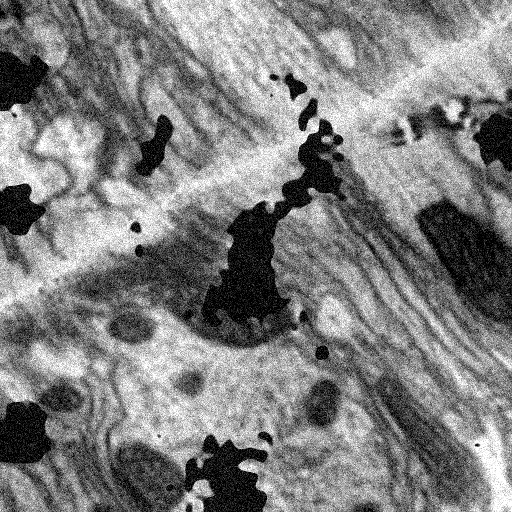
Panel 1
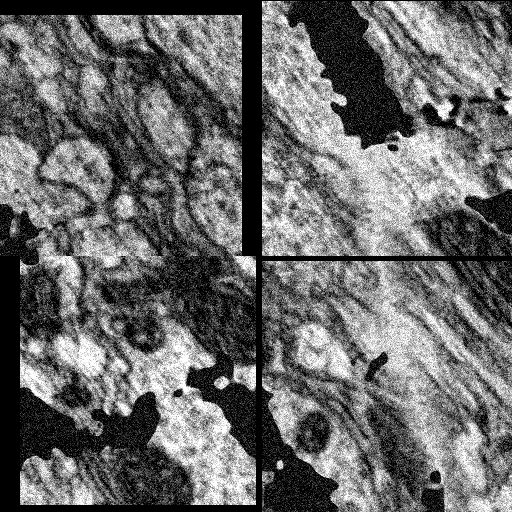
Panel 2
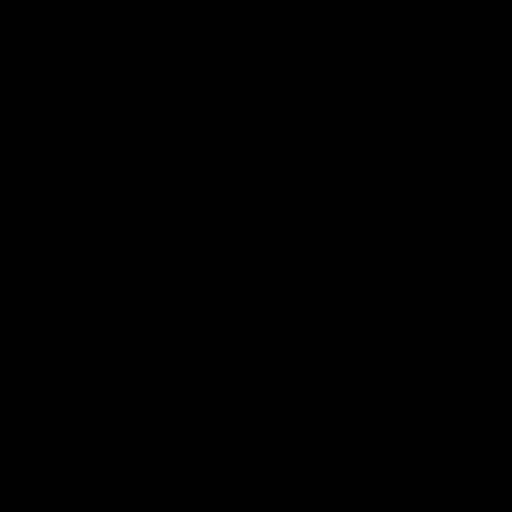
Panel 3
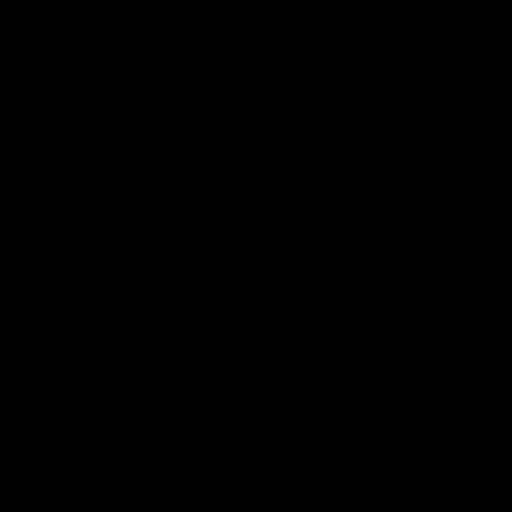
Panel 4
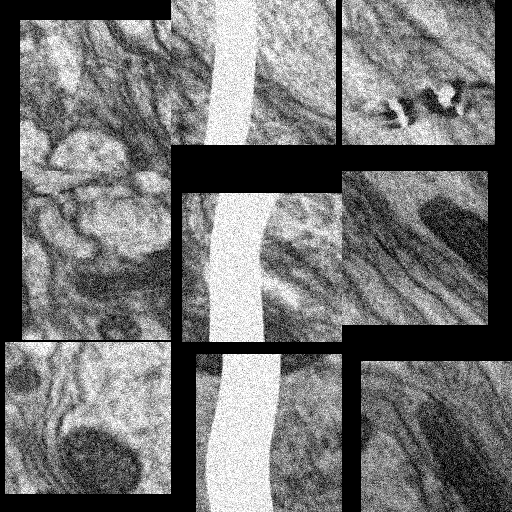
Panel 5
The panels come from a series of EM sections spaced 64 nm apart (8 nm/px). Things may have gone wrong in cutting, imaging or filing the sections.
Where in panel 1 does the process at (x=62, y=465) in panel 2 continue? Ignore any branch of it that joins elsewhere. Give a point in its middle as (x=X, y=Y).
(x=71, y=484)

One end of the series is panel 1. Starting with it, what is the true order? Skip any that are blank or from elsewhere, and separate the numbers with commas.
1, 5, 2

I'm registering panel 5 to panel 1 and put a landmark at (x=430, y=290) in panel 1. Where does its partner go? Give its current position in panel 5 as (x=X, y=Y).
(x=442, y=271)

